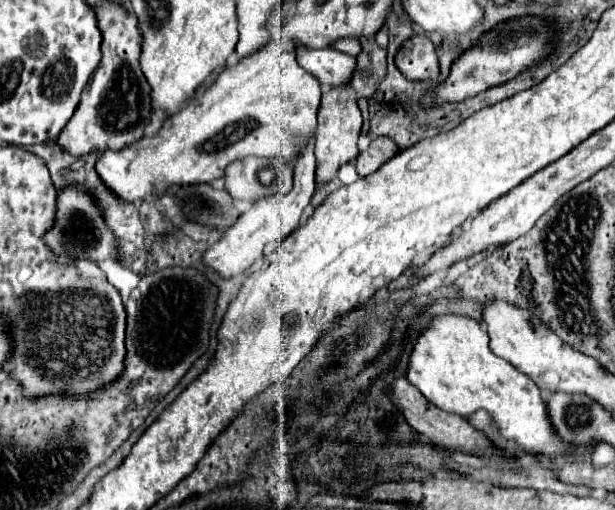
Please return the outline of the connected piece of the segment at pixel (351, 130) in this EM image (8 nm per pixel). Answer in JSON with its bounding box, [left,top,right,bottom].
[316,84,362,182]

